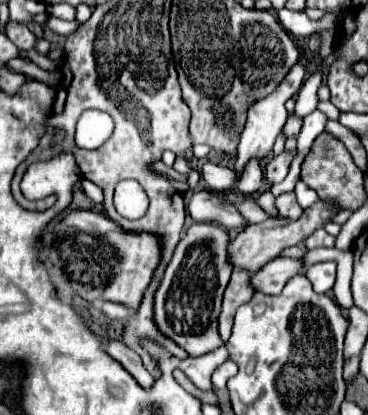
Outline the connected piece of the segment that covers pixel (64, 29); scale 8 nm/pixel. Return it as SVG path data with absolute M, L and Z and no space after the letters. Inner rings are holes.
M50 17L50 21L48 21L48 23L50 23L50 29L57 29L57 31L54 32L66 36L76 31L80 25L77 20L60 21L60 19L54 19L54 17ZM54 23L59 23L59 26L54 25Z

